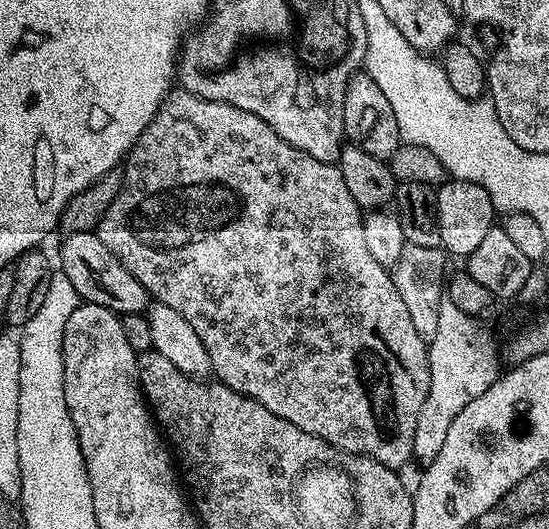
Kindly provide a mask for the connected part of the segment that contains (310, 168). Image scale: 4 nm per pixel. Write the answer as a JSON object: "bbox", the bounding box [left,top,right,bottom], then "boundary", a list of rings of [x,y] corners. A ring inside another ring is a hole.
{"bbox":[95,89,429,469],"boundary":[[[174,89],[166,95],[161,108],[124,160],[121,188],[107,213],[103,213],[95,234],[115,257],[119,257],[127,273],[148,289],[156,302],[171,305],[171,309],[181,314],[191,329],[199,333],[199,341],[203,341],[203,349],[207,349],[207,357],[213,366],[212,374],[226,387],[259,401],[259,405],[271,409],[275,417],[299,425],[303,433],[311,433],[340,451],[370,455],[383,465],[400,469],[414,458],[416,422],[428,393],[429,348],[416,333],[392,274],[385,265],[375,261],[367,249],[363,229],[362,208],[357,206],[355,197],[351,197],[351,189],[347,189],[337,163],[324,163],[305,151],[298,151],[281,136],[276,126],[267,125],[266,119],[255,117],[255,113],[208,99],[200,93],[192,95],[189,91]]]}

